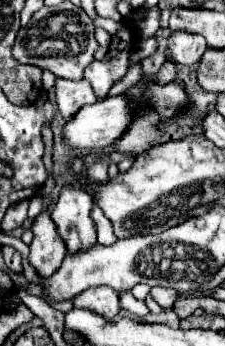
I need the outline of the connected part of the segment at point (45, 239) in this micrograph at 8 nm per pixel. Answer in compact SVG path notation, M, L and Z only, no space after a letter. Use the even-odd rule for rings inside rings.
M42 213L38 219L34 219L32 233L34 233L34 239L30 243L28 261L34 267L34 271L42 279L46 279L60 269L66 257L66 247L62 245L56 233L56 225L50 219L50 213Z

